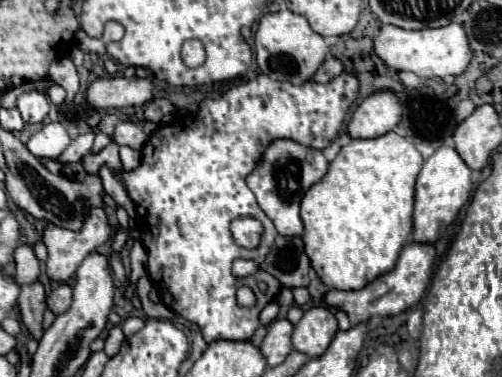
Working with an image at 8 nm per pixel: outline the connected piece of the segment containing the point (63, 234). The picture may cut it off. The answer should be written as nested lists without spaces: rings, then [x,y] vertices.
[[[85,209],[85,217],[83,217],[83,227],[79,231],[71,231],[71,229],[63,229],[55,223],[45,223],[45,229],[43,229],[43,243],[47,247],[47,253],[49,253],[49,259],[47,259],[47,275],[53,279],[53,281],[69,281],[79,263],[91,253],[95,251],[95,247],[103,245],[105,241],[109,241],[113,235],[113,229],[107,221],[107,215],[103,209]]]

